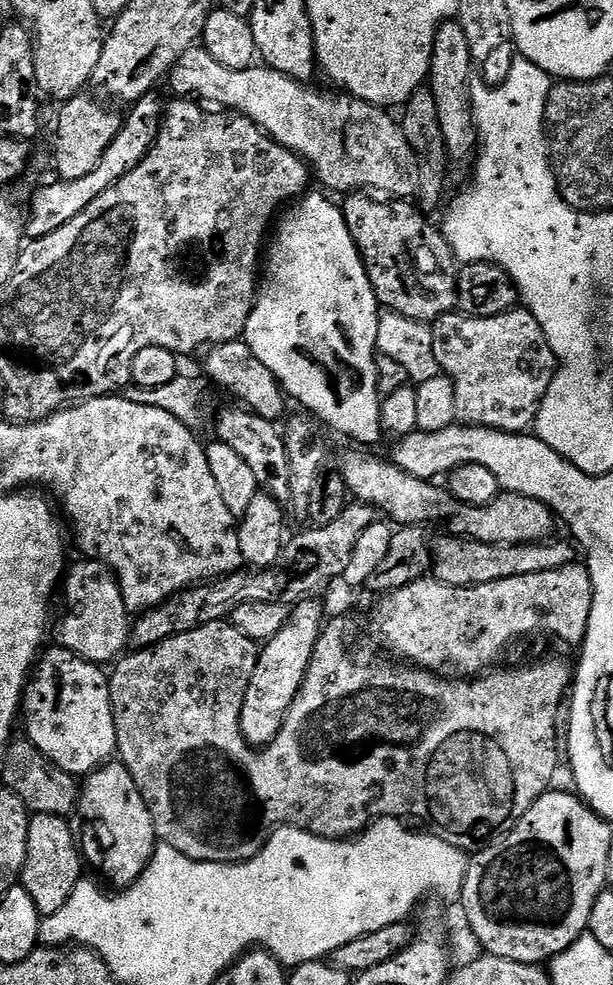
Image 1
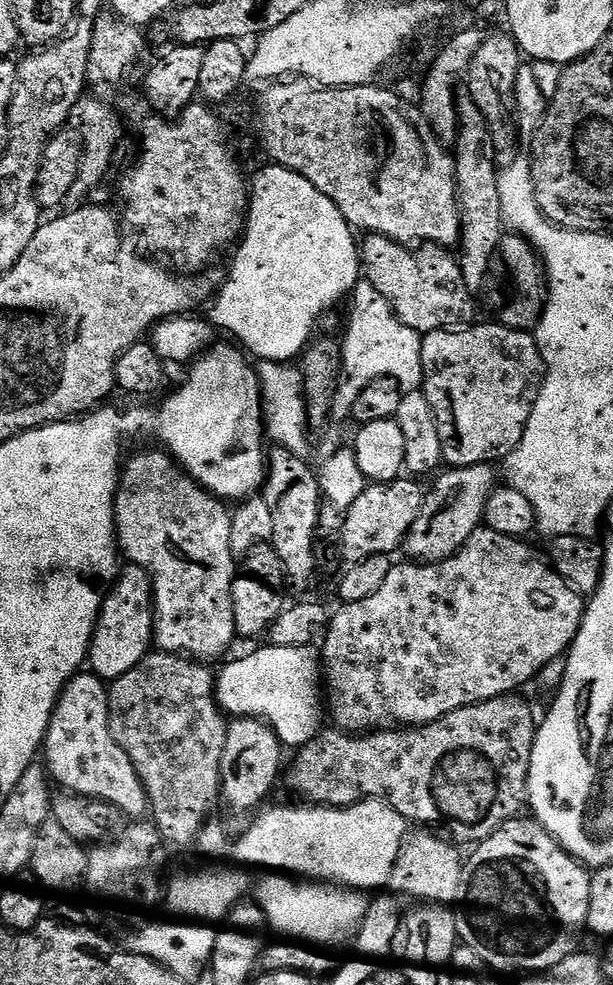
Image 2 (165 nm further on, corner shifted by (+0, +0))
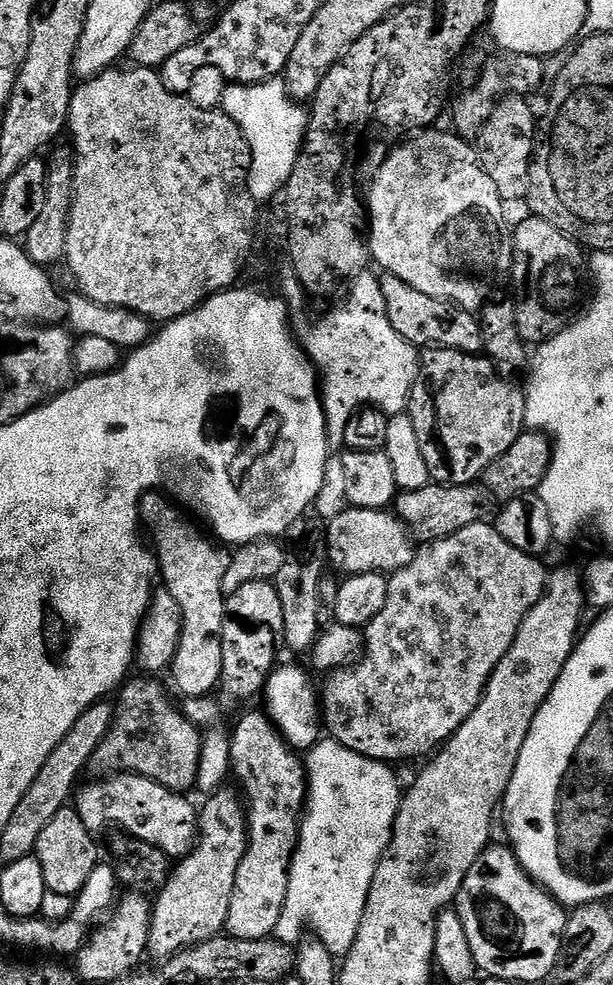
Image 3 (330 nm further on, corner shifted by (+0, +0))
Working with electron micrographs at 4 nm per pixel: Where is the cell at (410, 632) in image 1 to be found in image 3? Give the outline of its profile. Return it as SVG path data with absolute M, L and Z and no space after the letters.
M481 522L466 526L449 536L442 537L441 540L433 540L425 543L417 551L405 568L391 573L388 576L388 593L386 594L386 606L374 614L372 621L363 629L364 646L362 655L355 662L345 664L342 668L337 668L327 677L328 680L322 684L322 720L330 731L331 739L336 740L346 750L354 750L354 754L369 756L372 760L382 760L393 762L392 760L412 760L415 756L427 757L435 753L449 738L457 732L474 714L480 699L484 697L484 691L488 685L488 680L494 674L498 662L506 658L506 650L514 646L514 638L530 610L544 597L544 591L548 589L550 579L549 569L544 569L545 561L539 556L531 556L506 542L502 534L498 534L495 523Z

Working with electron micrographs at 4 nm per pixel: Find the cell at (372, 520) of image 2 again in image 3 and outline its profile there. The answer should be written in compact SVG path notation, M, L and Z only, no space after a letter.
M429 482L422 486L422 490L400 492L394 501L394 512L421 541L431 542L487 519L492 510L492 500L493 493L478 484L444 485Z

